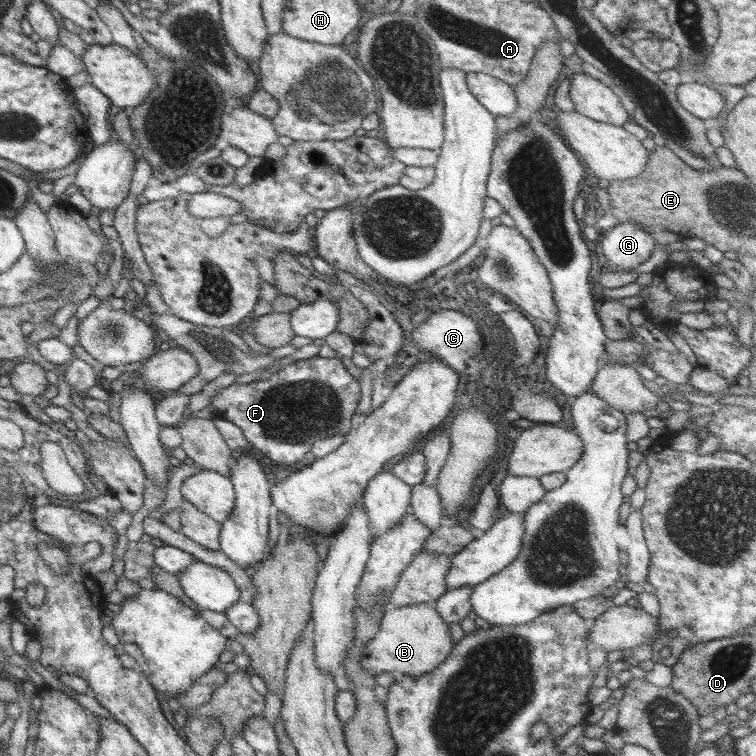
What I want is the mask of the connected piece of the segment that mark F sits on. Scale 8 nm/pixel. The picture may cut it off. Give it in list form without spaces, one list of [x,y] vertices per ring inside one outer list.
[[[316,355],[286,364],[278,373],[272,375],[268,382],[252,382],[244,385],[235,382],[220,389],[210,399],[210,406],[214,408],[215,416],[219,415],[222,420],[236,424],[246,440],[258,452],[280,465],[302,461],[316,440],[324,440],[328,436],[338,434],[345,435],[352,429],[351,419],[355,415],[360,399],[360,383],[348,373],[340,358],[324,358]]]

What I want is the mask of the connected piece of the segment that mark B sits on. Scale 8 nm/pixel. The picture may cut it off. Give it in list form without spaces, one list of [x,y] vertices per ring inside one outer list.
[[[418,604],[403,608],[390,607],[380,619],[380,629],[364,645],[360,666],[372,675],[390,674],[400,680],[402,676],[422,676],[438,668],[452,652],[453,640],[451,628],[434,607],[428,604]]]

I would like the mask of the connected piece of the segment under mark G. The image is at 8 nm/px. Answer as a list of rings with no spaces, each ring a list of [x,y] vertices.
[[[634,222],[618,223],[600,235],[598,246],[603,263],[616,265],[616,272],[631,272],[650,258],[655,240],[652,231]]]

